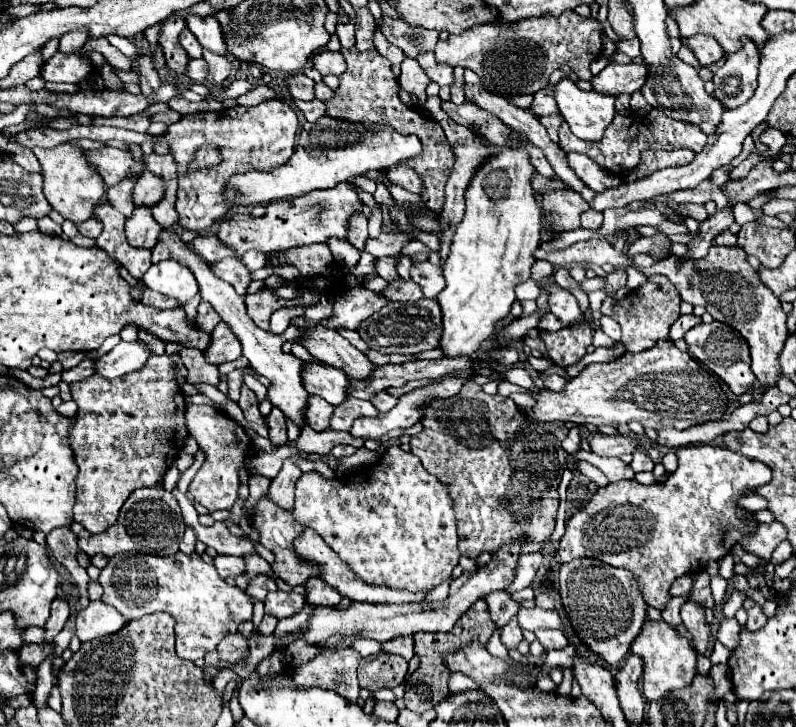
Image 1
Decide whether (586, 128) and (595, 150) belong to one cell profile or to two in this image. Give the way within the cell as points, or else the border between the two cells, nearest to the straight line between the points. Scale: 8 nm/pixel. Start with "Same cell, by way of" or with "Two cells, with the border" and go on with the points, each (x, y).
Two cells, with the border (564, 121), (569, 125), (571, 132), (577, 138), (596, 142), (603, 137), (604, 131), (611, 125), (616, 115)

